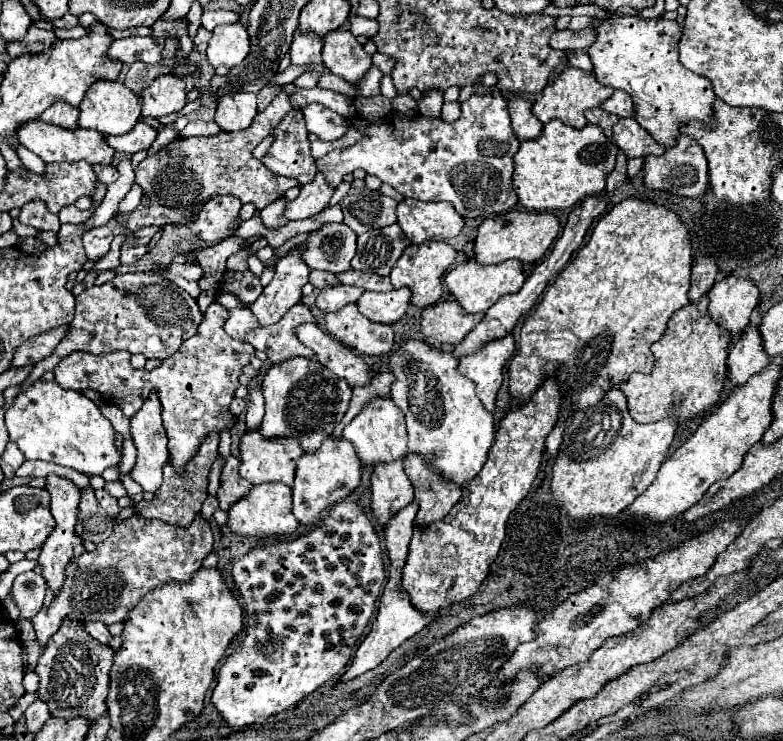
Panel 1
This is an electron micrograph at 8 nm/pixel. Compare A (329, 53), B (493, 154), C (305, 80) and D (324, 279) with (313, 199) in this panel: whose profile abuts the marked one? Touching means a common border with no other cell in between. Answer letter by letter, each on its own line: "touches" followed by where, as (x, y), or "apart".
A: apart
B: touches (325, 180)
C: apart
D: apart

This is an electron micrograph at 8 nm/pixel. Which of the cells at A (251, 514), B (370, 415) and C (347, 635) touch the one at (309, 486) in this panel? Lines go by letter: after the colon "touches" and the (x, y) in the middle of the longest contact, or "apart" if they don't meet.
A: touches (292, 506)
B: touches (354, 449)
C: touches (327, 510)

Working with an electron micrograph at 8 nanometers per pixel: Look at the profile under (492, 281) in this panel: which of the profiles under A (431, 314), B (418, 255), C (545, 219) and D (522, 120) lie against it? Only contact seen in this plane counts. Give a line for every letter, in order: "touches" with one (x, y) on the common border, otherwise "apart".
A: touches (465, 309)
B: touches (444, 275)
C: touches (497, 263)
D: apart

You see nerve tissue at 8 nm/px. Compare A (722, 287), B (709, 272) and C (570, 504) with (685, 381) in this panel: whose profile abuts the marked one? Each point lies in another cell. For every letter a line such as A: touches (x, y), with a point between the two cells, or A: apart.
A: touches (714, 321)
B: touches (699, 299)
C: touches (647, 422)

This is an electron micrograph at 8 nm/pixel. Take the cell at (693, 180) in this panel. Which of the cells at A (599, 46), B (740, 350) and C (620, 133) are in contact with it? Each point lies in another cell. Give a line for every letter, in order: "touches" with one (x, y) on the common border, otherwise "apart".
A: touches (673, 142)
B: apart
C: touches (655, 155)

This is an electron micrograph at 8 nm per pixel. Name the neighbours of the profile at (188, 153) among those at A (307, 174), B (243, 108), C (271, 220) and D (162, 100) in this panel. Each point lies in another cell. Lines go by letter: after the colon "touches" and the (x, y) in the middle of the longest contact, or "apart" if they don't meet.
A: touches (277, 173)
B: touches (240, 129)
C: touches (271, 202)
D: apart

